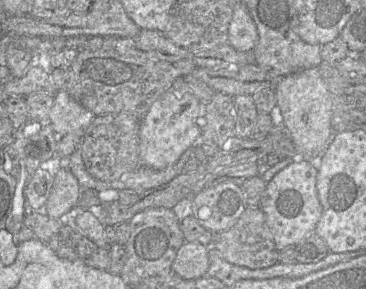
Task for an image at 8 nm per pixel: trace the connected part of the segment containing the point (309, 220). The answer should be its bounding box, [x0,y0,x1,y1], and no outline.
[259,159,322,251]

